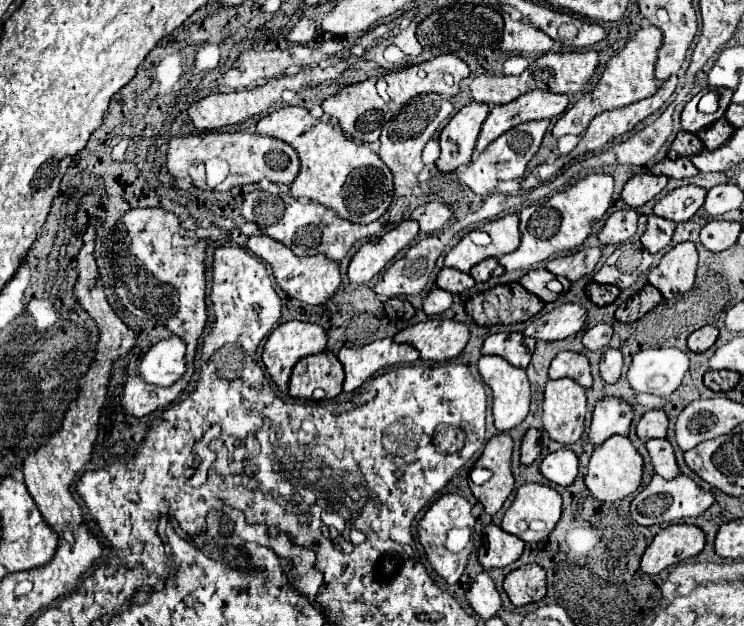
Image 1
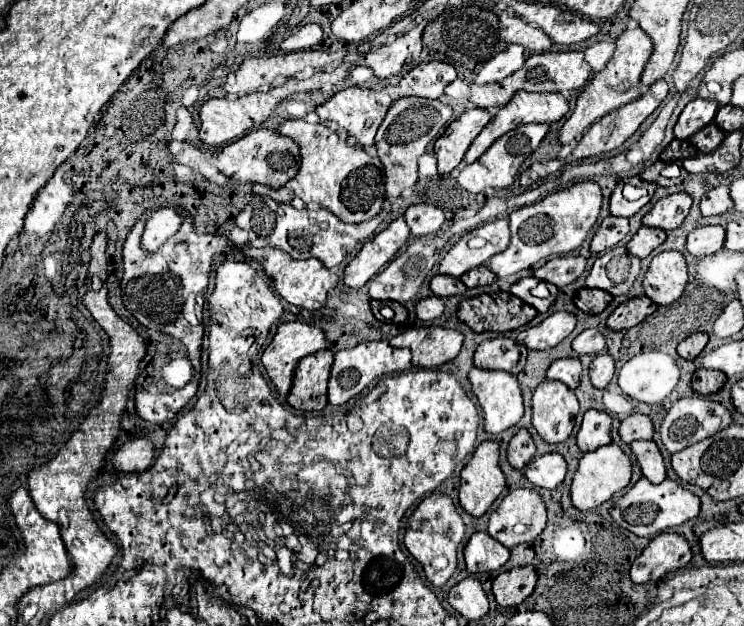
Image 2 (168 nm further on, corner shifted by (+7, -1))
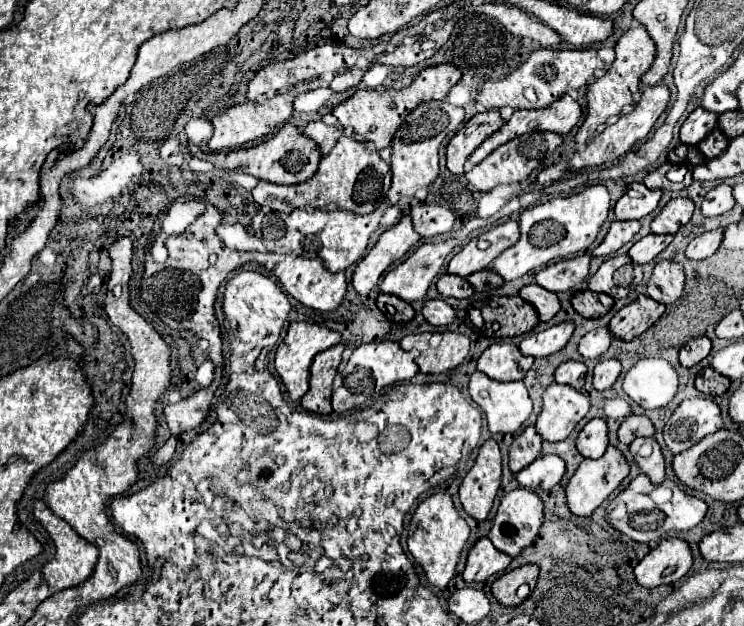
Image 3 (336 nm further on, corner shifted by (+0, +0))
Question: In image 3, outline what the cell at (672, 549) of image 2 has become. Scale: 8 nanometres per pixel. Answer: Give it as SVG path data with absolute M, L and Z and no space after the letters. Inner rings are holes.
M666 538L650 550L634 568L636 582L644 588L656 588L680 580L692 568L692 552L688 542Z

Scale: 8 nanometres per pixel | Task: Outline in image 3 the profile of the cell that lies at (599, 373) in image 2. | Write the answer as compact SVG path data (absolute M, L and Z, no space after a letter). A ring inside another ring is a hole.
M600 360L594 368L594 388L606 390L610 388L620 374L620 362L616 360Z

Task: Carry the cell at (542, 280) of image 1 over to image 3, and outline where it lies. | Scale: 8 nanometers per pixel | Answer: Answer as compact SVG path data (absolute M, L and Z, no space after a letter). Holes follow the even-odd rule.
M538 284L524 286L524 288L518 292L518 296L536 308L536 312L540 314L540 320L542 320L542 322L550 320L550 318L556 316L556 312L560 310L560 300L558 300L558 296L556 296L554 292L550 292L550 290L544 290L544 288L538 286Z

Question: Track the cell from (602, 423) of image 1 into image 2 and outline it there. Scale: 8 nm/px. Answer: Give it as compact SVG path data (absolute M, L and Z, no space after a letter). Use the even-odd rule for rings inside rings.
M589 409L583 417L581 429L577 433L577 447L587 453L593 451L597 447L603 447L607 443L611 443L611 417L603 411L595 411Z

